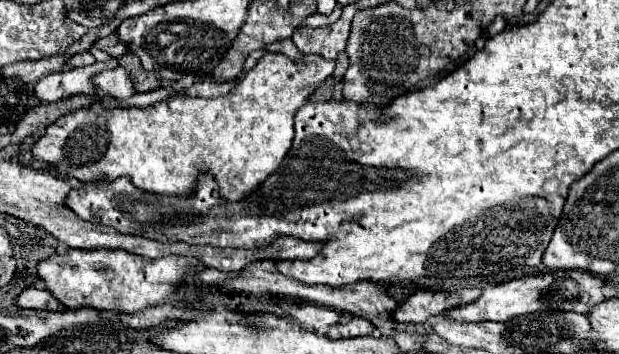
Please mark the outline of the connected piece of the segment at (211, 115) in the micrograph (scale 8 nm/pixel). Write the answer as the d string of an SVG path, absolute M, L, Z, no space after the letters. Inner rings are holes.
M266 52L254 70L224 96L192 98L176 94L148 108L76 110L50 124L34 144L32 154L44 162L46 170L62 169L64 175L82 182L128 174L134 186L142 190L176 196L190 194L198 174L208 170L216 176L220 196L236 202L280 166L292 146L296 110L332 72L334 60L304 54L298 62L280 52Z

